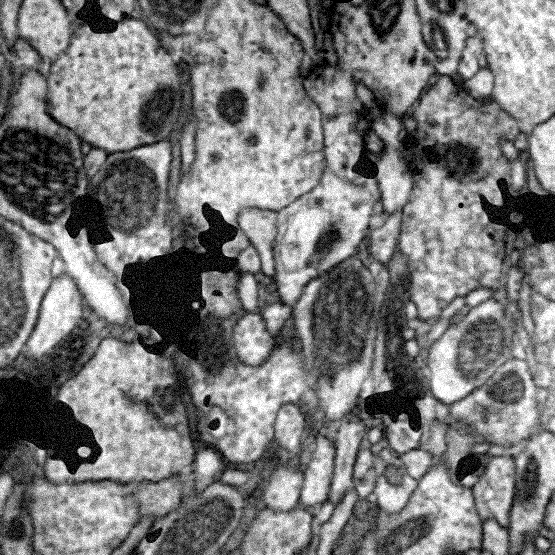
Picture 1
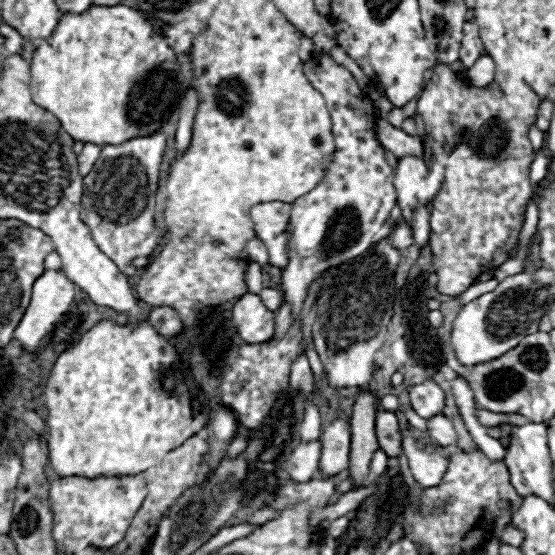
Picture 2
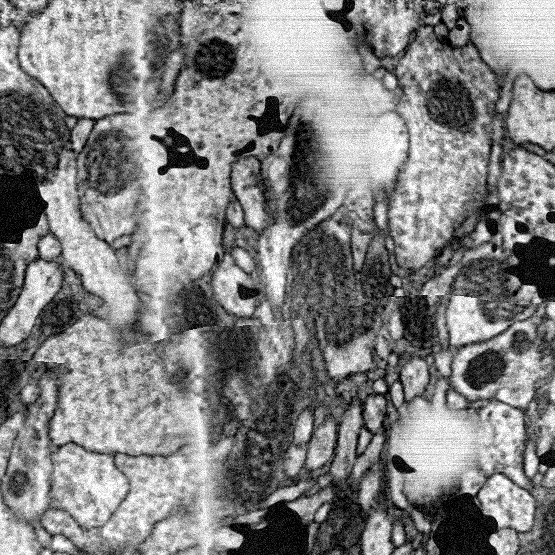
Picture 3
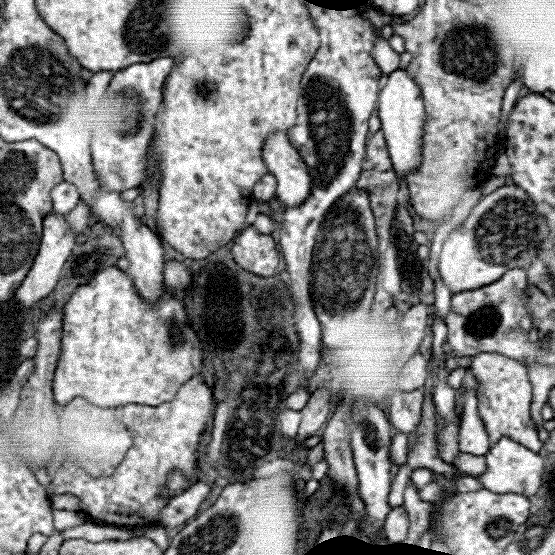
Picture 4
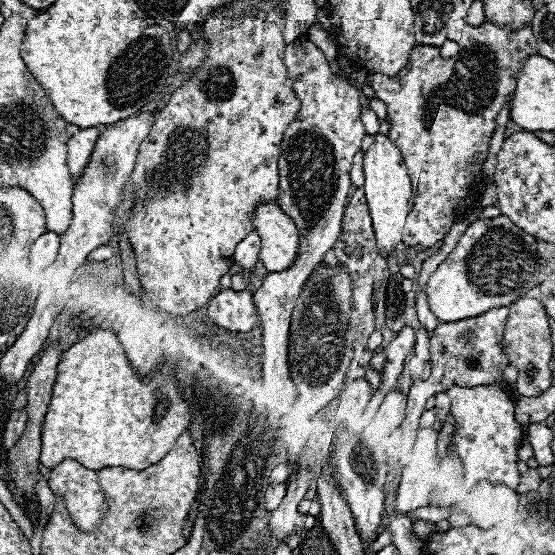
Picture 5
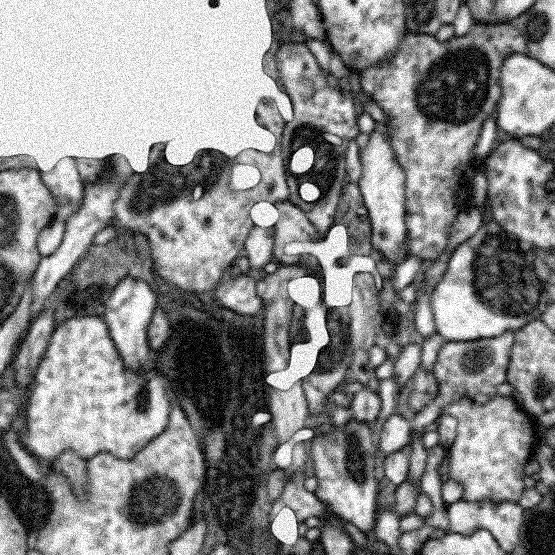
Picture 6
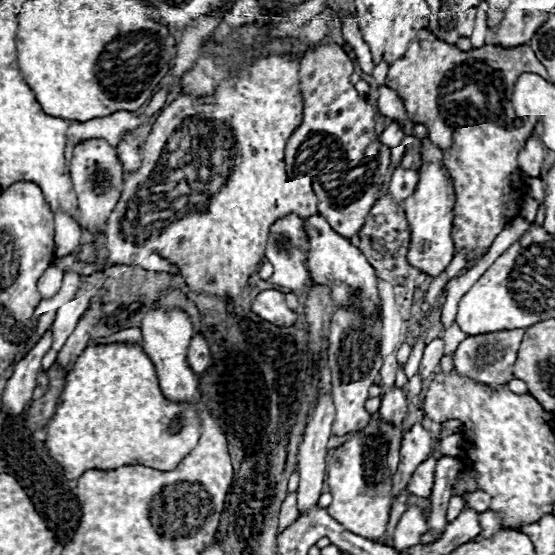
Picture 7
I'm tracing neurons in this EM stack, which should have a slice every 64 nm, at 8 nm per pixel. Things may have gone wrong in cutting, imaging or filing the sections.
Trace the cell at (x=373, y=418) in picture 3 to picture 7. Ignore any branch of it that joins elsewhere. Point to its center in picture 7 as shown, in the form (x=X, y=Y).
(x=394, y=406)

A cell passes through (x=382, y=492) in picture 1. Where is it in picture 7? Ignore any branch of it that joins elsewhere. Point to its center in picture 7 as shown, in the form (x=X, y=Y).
(x=421, y=482)

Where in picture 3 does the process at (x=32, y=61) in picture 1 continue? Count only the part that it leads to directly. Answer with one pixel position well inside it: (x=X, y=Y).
(x=6, y=10)

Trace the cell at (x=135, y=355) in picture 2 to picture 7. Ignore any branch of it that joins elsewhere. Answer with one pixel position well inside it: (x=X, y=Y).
(x=113, y=418)

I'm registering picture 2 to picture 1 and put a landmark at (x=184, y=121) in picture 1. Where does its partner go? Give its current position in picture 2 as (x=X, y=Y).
(x=181, y=108)

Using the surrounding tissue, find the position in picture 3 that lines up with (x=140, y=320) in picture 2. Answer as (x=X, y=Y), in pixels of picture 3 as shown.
(x=128, y=308)

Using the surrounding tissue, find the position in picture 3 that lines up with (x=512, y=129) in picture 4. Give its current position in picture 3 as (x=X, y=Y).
(x=498, y=180)

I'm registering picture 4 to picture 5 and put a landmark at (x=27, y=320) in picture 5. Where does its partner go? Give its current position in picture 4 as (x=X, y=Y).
(x=33, y=263)

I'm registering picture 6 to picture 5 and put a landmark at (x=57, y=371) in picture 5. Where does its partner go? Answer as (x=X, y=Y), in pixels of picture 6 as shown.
(x=43, y=355)

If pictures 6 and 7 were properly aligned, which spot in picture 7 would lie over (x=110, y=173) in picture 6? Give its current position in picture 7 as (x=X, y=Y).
(x=108, y=190)

